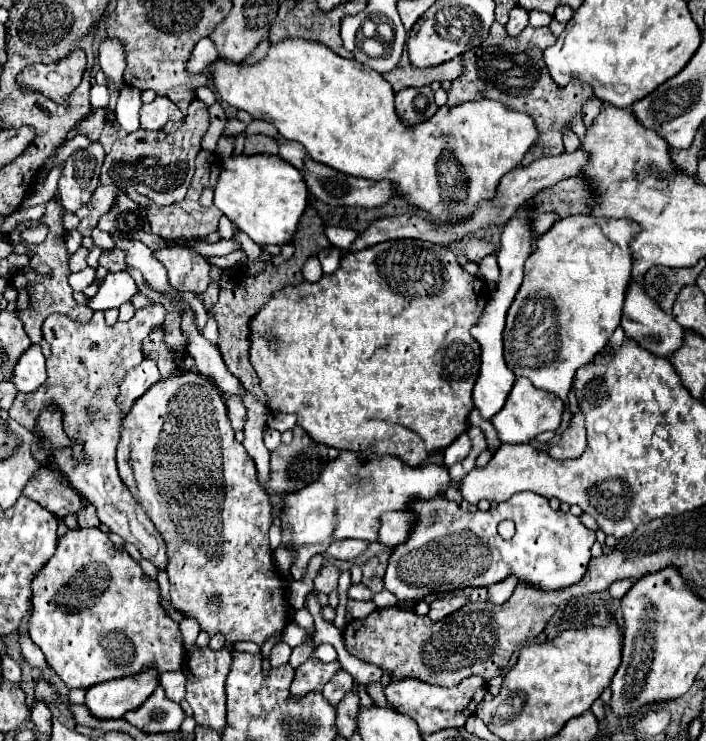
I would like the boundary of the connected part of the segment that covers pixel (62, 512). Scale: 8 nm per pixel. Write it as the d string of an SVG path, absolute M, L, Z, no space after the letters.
M42 468L34 476L32 484L26 484L24 496L36 500L38 504L54 512L58 518L78 514L82 510L82 496L70 486L68 476L52 468Z

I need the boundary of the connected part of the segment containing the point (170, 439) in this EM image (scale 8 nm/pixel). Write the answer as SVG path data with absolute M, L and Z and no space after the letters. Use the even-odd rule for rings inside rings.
M188 370L158 380L148 388L148 392L136 400L128 416L124 416L116 462L122 482L166 542L166 570L174 608L198 620L202 632L210 636L222 634L230 644L248 640L262 646L270 636L280 636L292 622L292 606L288 604L290 582L278 572L270 552L268 530L272 526L272 506L256 478L254 460L234 438L228 408L212 378ZM204 554L210 554L206 556L208 562L200 562ZM212 594L222 600L220 612L210 612L206 608L206 600Z

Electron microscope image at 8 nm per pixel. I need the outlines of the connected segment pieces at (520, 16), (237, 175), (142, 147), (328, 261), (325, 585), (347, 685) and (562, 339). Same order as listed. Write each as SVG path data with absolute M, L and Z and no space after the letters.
M520 6L512 8L510 10L510 20L506 24L506 32L510 36L518 36L526 26L528 26L528 12L524 8L520 8Z
M238 156L224 158L224 168L214 190L214 204L232 224L246 232L262 250L270 244L292 244L298 232L300 218L308 206L308 188L300 170L280 156Z
M194 100L188 108L182 128L174 134L148 132L140 128L122 138L116 138L102 164L100 184L112 184L122 190L134 186L140 194L152 198L158 204L180 202L186 196L186 190L194 176L194 160L208 124L208 106L200 100Z
M334 246L330 250L322 250L318 254L318 260L322 264L324 274L332 274L340 266L340 256L342 256L342 252L338 248L334 248Z
M322 566L318 576L314 578L314 590L324 594L334 592L338 586L338 576L340 576L340 570L336 566Z
M340 670L338 676L332 676L332 680L324 686L324 692L322 696L332 704L332 706L338 706L338 702L348 694L352 692L352 686L354 686L354 680L348 672Z
M574 214L558 220L536 240L536 250L528 256L524 266L524 282L506 314L504 358L516 376L530 378L536 388L554 392L568 404L567 396L576 370L592 362L620 326L622 306L632 278L630 242L640 230L640 224L634 220Z

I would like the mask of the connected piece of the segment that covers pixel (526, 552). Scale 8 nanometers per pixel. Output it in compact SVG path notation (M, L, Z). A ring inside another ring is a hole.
M534 492L514 494L510 500L500 502L486 512L464 512L458 504L446 502L444 496L438 496L428 504L412 504L410 510L420 514L420 520L410 538L404 544L396 546L396 550L392 552L384 576L384 588L396 594L398 600L420 600L432 592L454 592L454 588L460 590L471 586L492 586L506 580L508 576L516 576L522 584L540 590L562 590L578 584L584 578L584 572L588 570L588 562L592 558L590 546L596 540L594 532L584 528L584 524L576 516L572 516L570 512L552 510L548 498ZM508 518L514 520L516 534L512 540L502 540L496 528L502 520Z

